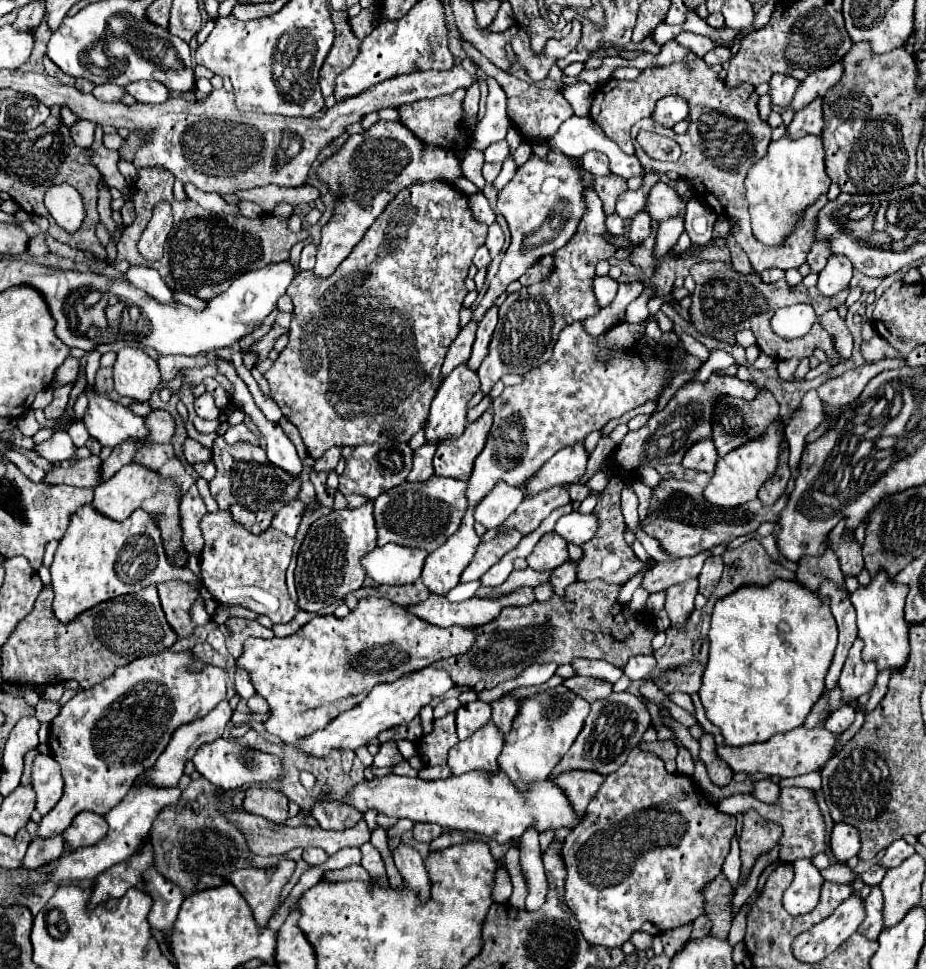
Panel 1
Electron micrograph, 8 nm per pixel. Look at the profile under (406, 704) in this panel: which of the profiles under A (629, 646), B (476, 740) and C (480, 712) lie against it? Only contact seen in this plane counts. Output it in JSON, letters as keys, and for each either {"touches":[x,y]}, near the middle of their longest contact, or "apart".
{"A":{"touches":[447,672]},"B":"apart","C":"apart"}

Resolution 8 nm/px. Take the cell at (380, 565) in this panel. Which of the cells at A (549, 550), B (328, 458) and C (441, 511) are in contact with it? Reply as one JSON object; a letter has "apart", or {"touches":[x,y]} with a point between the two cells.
{"A":"apart","B":"apart","C":{"touches":[404,546]}}

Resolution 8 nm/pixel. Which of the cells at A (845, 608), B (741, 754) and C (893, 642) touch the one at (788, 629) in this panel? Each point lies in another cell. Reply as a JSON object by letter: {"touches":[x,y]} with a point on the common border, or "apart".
{"A":{"touches":[837,638]},"B":{"touches":[766,740]},"C":"apart"}

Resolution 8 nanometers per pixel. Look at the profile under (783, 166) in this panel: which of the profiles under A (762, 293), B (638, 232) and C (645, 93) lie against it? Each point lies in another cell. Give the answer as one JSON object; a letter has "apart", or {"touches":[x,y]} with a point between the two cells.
{"A":"apart","B":"apart","C":{"touches":[748,207]}}

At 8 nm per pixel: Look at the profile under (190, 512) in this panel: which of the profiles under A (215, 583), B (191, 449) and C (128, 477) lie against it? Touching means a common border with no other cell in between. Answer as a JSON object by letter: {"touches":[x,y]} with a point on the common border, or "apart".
{"A":{"touches":[201,534]},"B":"apart","C":{"touches":[179,523]}}

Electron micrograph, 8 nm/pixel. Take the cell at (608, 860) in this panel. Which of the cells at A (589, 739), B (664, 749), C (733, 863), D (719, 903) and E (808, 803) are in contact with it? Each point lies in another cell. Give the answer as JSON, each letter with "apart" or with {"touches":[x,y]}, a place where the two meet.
{"A":{"touches":[623,763]},"B":{"touches":[659,758]},"C":{"touches":[727,854]},"D":{"touches":[704,888]},"E":{"touches":[724,811]}}

